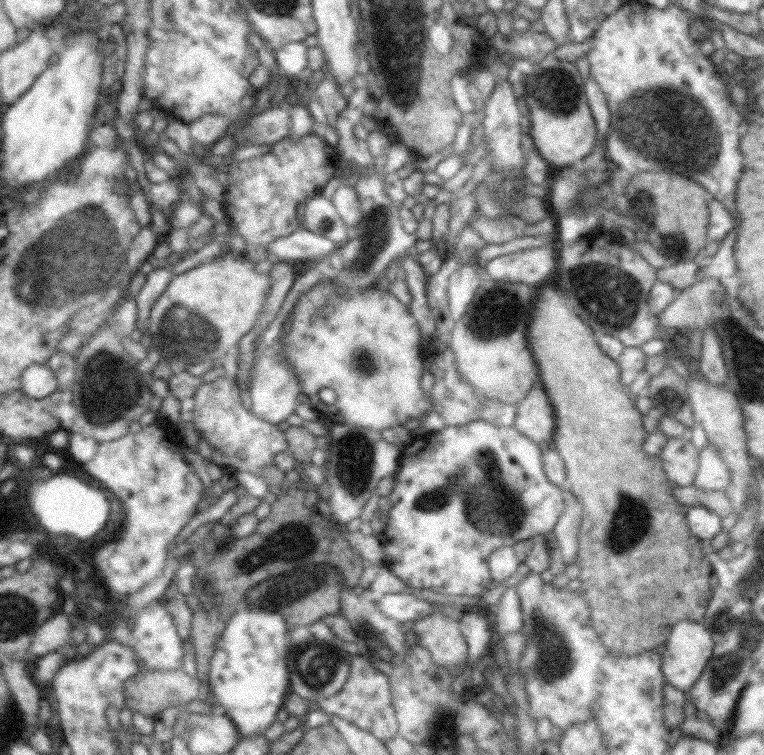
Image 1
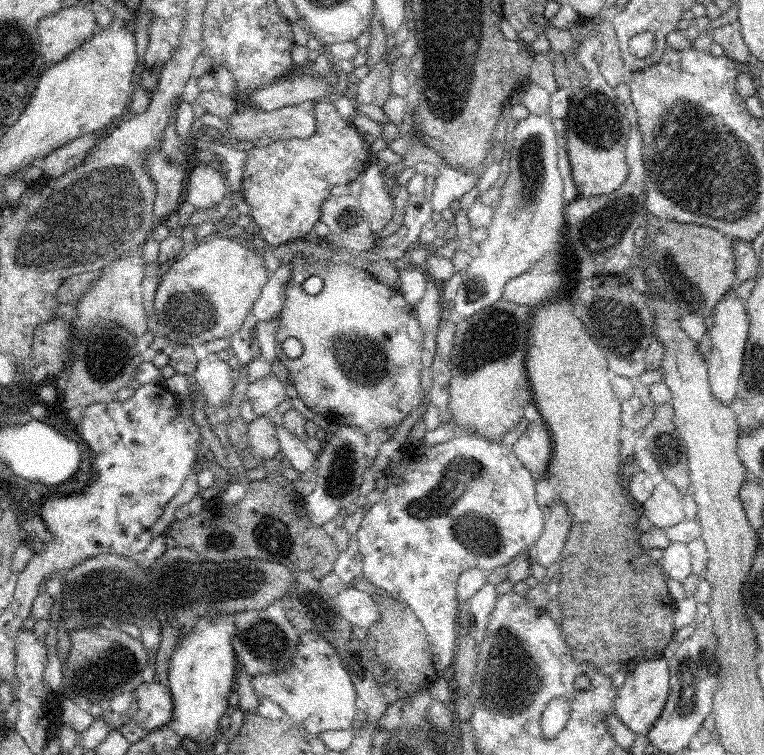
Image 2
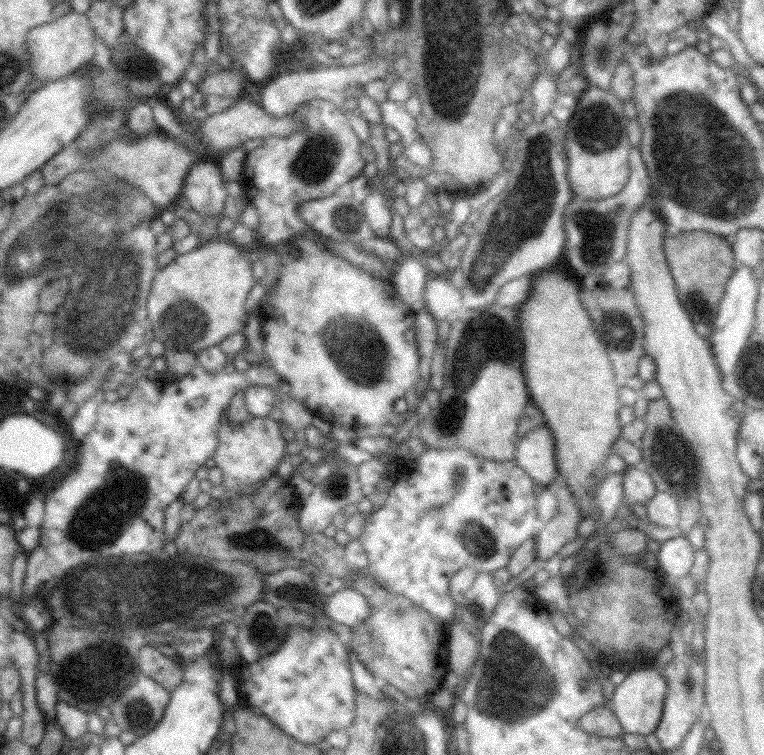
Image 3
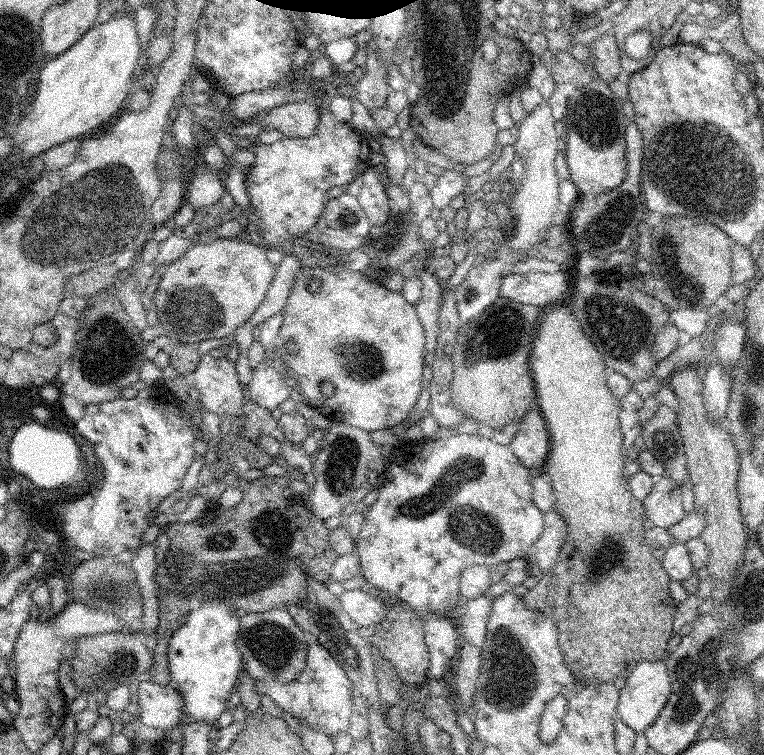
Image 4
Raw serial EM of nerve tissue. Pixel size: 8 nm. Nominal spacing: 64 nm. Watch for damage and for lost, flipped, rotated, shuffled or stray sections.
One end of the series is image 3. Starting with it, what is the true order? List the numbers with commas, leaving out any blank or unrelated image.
3, 2, 4, 1

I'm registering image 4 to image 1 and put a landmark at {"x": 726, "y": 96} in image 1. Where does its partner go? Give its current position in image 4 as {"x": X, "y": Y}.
{"x": 762, "y": 147}

